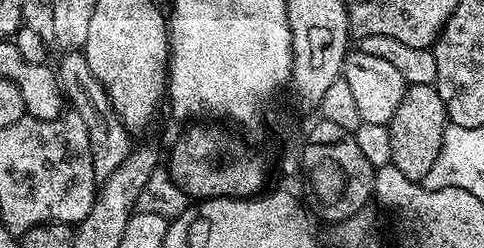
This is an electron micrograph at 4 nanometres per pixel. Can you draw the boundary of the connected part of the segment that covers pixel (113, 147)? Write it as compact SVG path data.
M76 52L65 53L63 57L60 66L58 65L60 84L74 113L82 116L82 124L86 124L94 160L94 176L97 183L103 184L110 176L114 176L114 172L118 172L118 168L126 160L128 153L133 150L133 135L117 116L108 93L104 90L104 85L96 79L87 60Z

